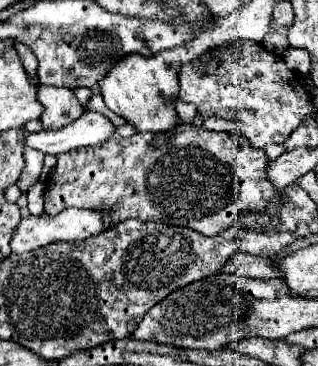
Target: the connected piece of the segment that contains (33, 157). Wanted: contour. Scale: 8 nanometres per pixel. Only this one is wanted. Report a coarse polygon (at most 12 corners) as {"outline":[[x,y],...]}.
{"outline":[[34,148],[24,150],[26,168],[18,188],[28,192],[40,176],[44,154]]}

